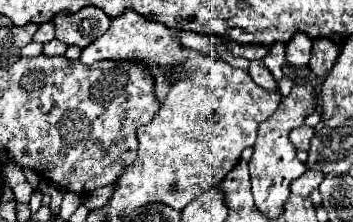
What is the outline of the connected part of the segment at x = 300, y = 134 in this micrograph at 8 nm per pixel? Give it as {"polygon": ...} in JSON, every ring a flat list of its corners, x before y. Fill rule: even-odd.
{"polygon":[[298,126,290,132,290,140,298,150,308,150,310,148,310,138,314,136,314,130,310,126]]}

